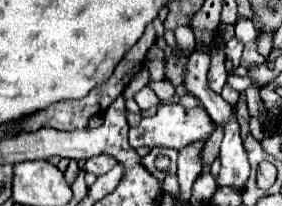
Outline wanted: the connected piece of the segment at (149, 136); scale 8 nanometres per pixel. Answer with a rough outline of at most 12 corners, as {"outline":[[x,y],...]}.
{"outline":[[164,103],[130,127],[130,145],[172,147],[208,139],[216,125],[202,105]]}

